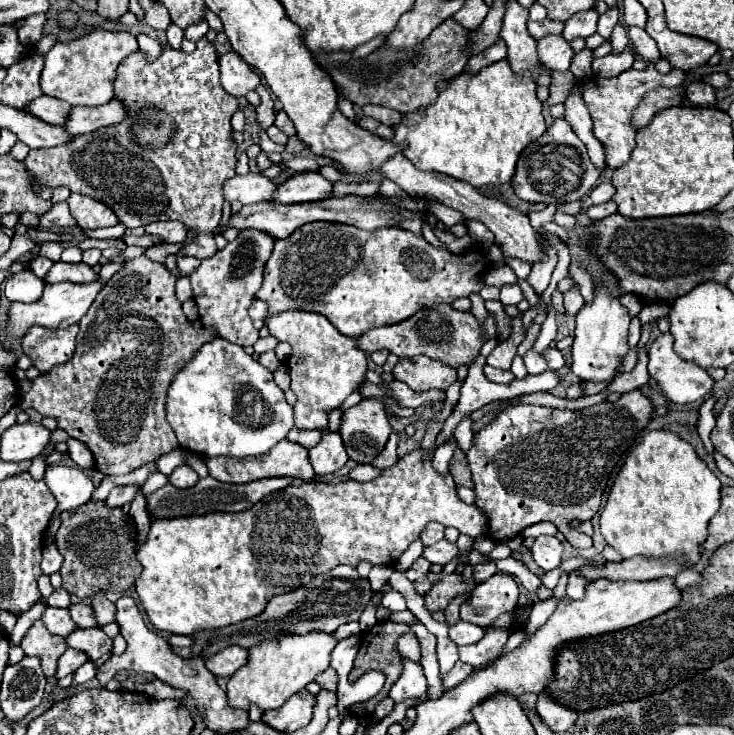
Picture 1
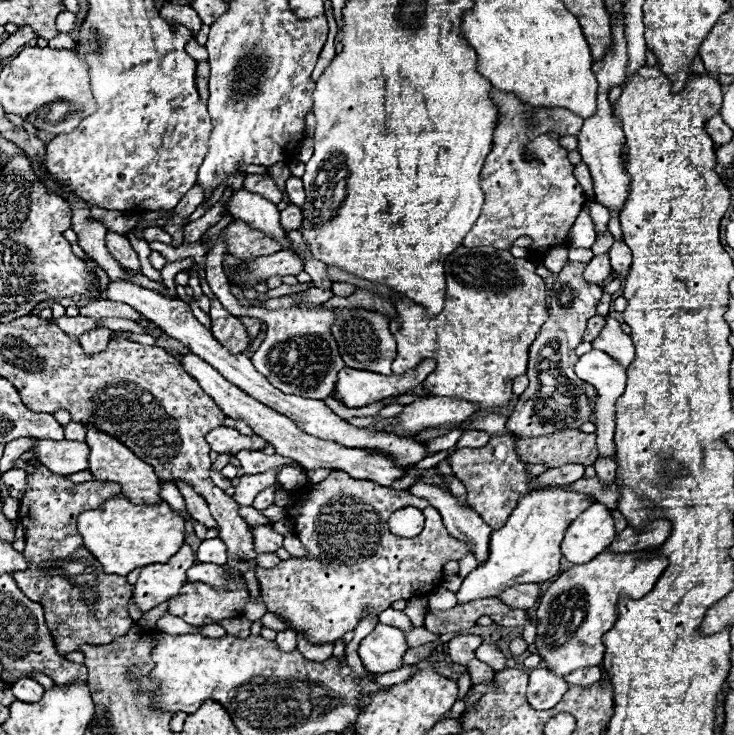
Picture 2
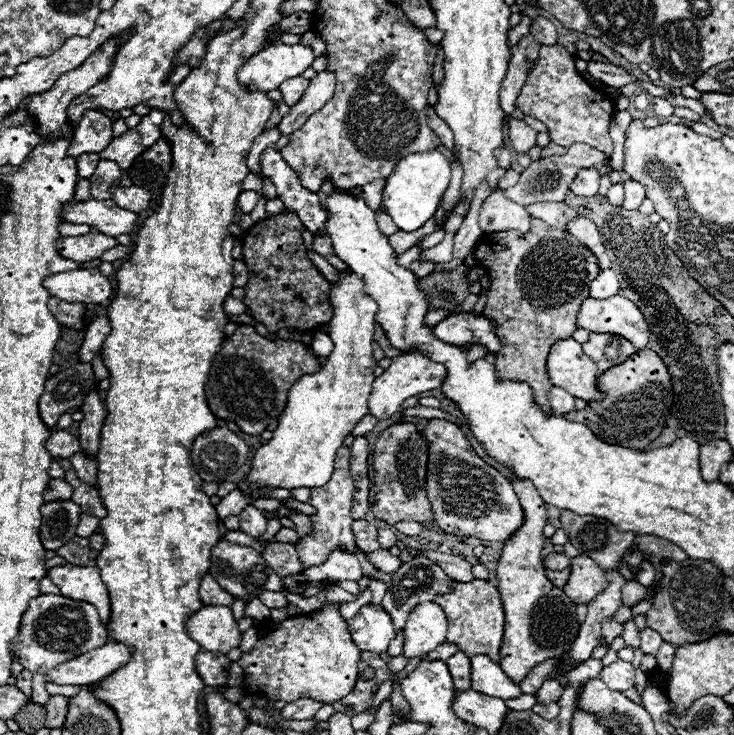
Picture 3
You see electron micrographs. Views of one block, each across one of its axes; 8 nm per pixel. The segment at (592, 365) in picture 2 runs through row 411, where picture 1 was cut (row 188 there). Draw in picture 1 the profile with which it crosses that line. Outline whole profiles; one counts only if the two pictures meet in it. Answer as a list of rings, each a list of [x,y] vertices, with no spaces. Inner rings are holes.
[[[602,182],[598,184],[592,192],[590,192],[590,198],[594,204],[604,204],[604,202],[610,202],[614,196],[614,186],[610,182]]]

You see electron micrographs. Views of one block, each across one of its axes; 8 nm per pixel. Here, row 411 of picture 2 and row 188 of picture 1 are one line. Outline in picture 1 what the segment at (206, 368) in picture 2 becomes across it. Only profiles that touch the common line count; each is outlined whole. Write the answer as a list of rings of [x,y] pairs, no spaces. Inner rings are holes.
[[[244,174],[244,176],[232,176],[224,182],[224,200],[226,202],[240,202],[240,204],[252,204],[270,200],[276,184],[270,182],[262,174]]]

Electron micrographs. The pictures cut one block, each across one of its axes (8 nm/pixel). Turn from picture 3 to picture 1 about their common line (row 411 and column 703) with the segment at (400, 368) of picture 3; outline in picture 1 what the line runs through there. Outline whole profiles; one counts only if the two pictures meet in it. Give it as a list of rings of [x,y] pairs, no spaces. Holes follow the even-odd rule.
[[[660,334],[658,340],[652,342],[652,346],[648,348],[648,372],[650,378],[656,380],[656,384],[660,386],[660,390],[664,392],[664,396],[672,402],[678,404],[688,404],[688,402],[698,402],[704,396],[708,396],[714,388],[714,380],[708,376],[708,372],[696,364],[688,364],[684,360],[680,360],[680,356],[676,356],[676,352],[672,350],[672,334]]]

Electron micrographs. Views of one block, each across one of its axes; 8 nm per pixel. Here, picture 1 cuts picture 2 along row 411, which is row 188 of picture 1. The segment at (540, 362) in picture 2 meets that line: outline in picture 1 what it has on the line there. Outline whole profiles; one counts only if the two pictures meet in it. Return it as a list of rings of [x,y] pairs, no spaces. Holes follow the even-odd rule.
[[[558,118],[540,136],[540,140],[528,144],[528,148],[524,148],[524,152],[520,154],[516,176],[512,178],[512,188],[516,196],[522,200],[558,204],[558,202],[580,200],[596,186],[598,176],[600,172],[592,166],[584,142],[574,134],[566,118]]]

